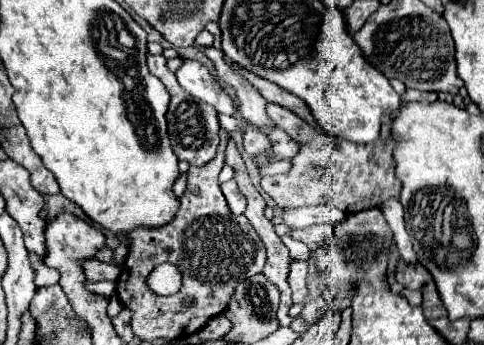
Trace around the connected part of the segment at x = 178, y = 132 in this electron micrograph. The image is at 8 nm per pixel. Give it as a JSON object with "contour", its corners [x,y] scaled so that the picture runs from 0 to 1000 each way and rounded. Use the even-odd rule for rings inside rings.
{"contour":[[[302,159],[306,171],[306,200],[343,246],[347,270],[355,275],[351,310],[347,310],[347,391],[355,409],[355,432],[368,449],[368,461],[388,467],[393,478],[413,478],[413,472],[430,472],[450,432],[450,328],[438,304],[401,287],[397,275],[388,275],[364,235],[364,217],[343,194],[343,171],[339,159]]]}

